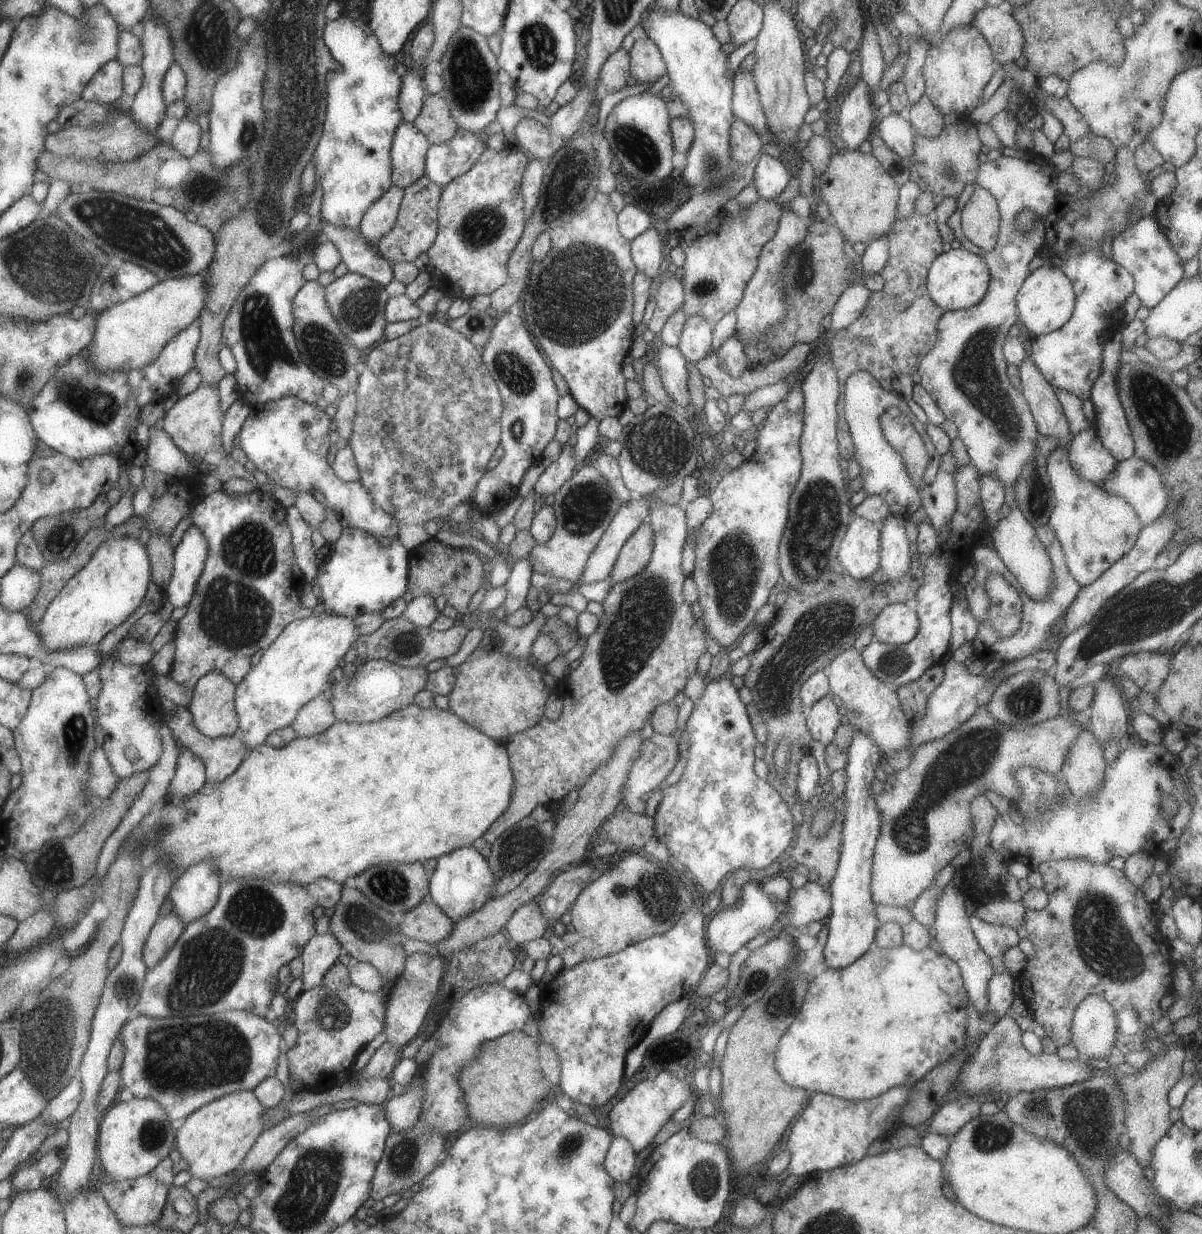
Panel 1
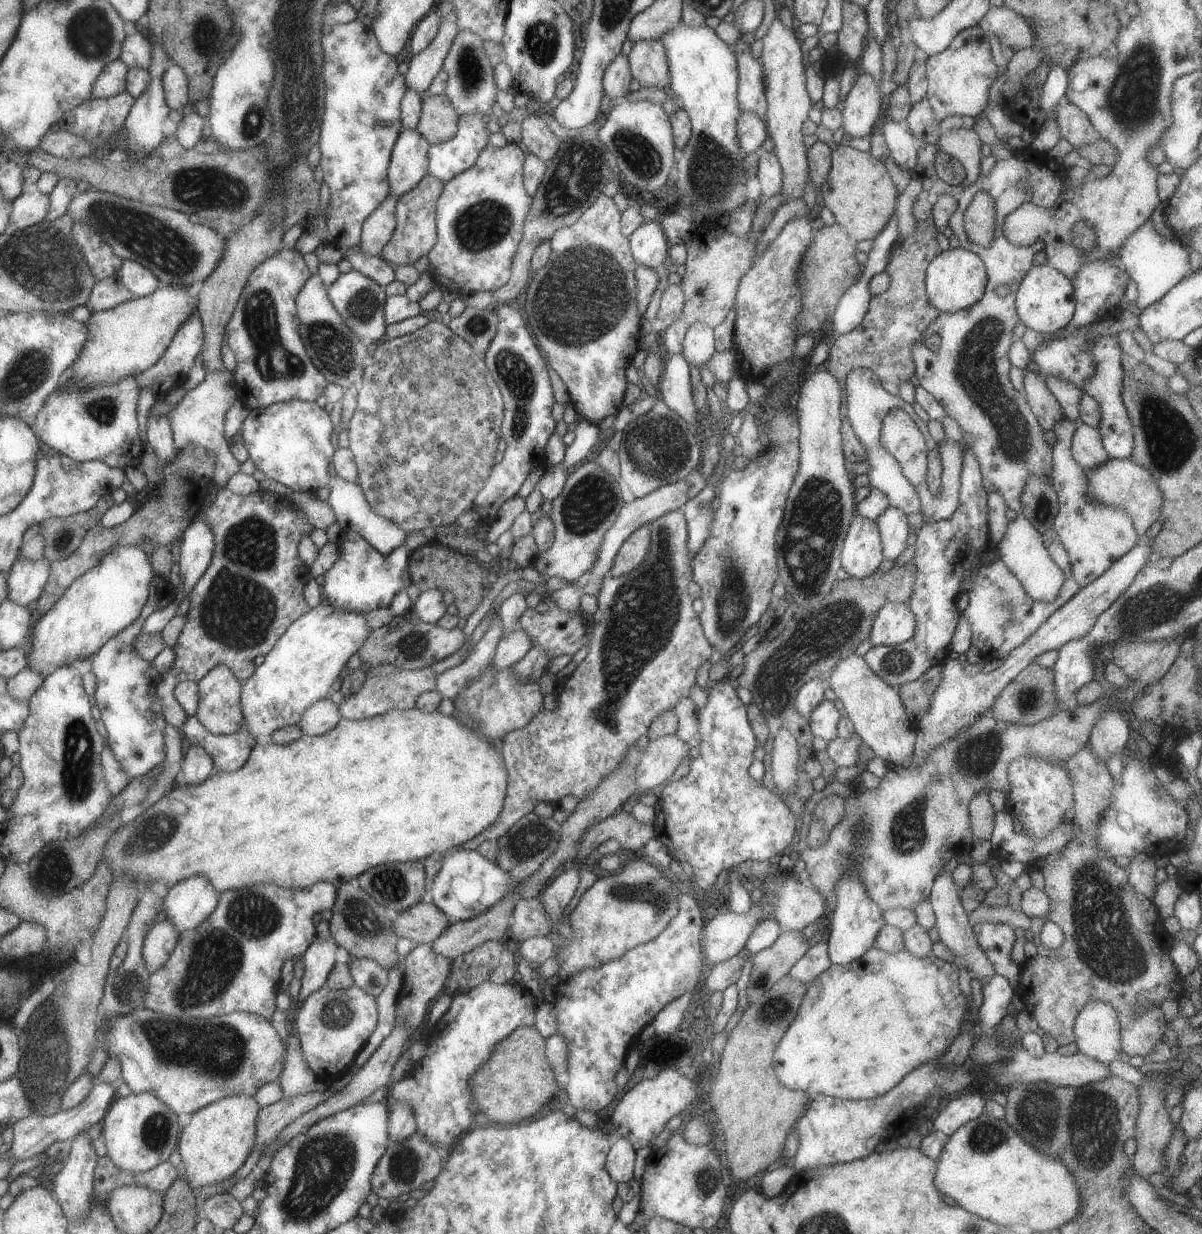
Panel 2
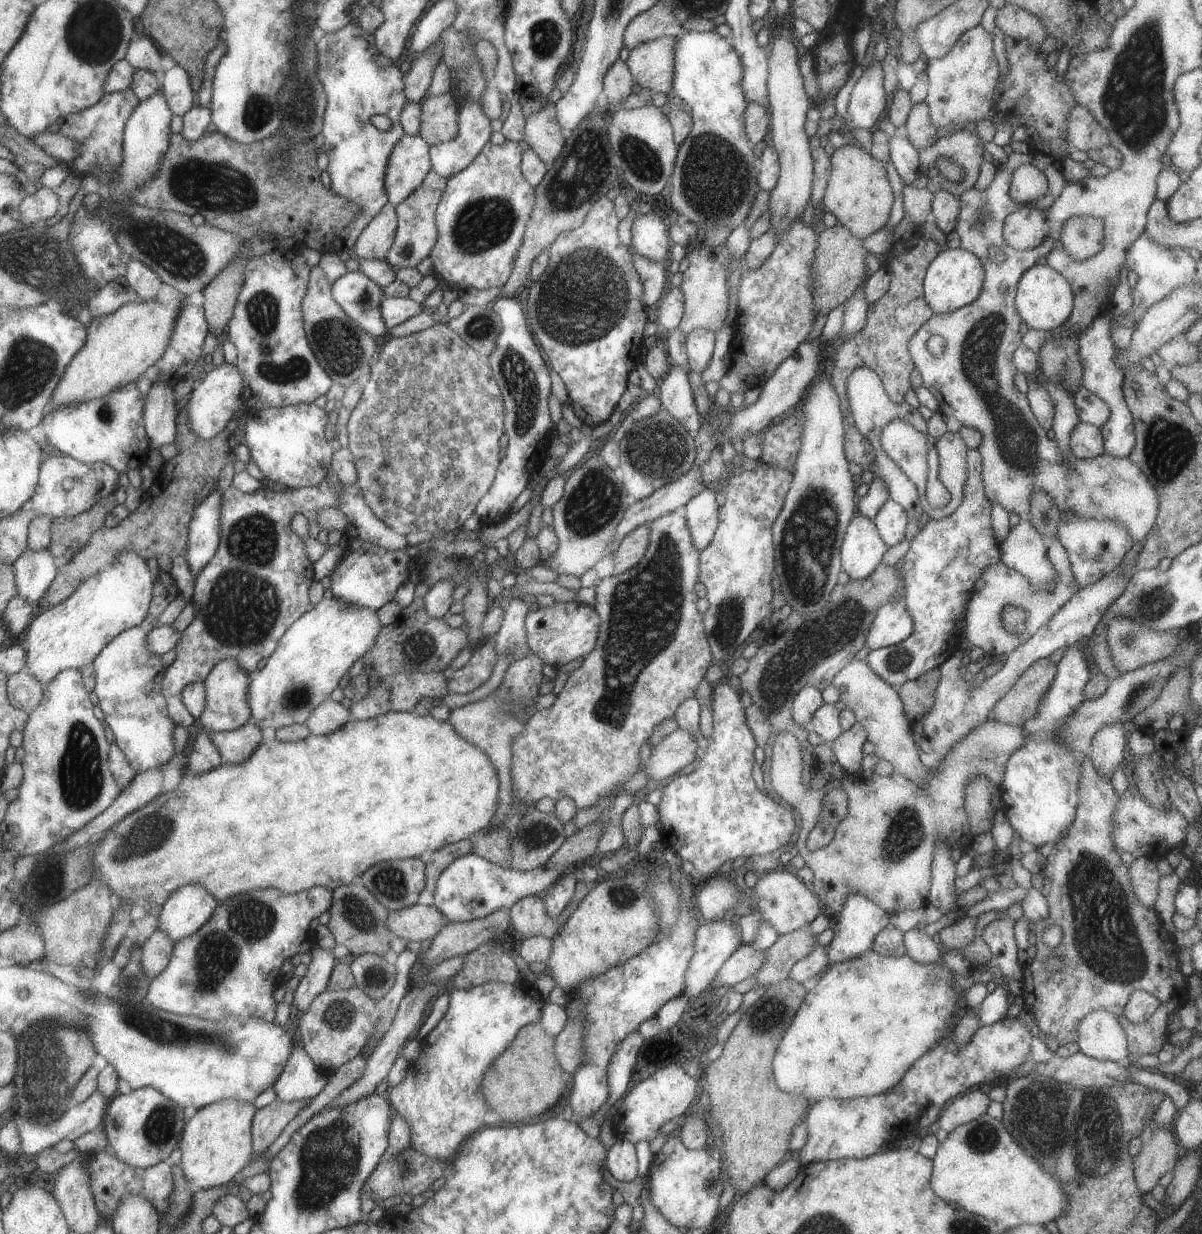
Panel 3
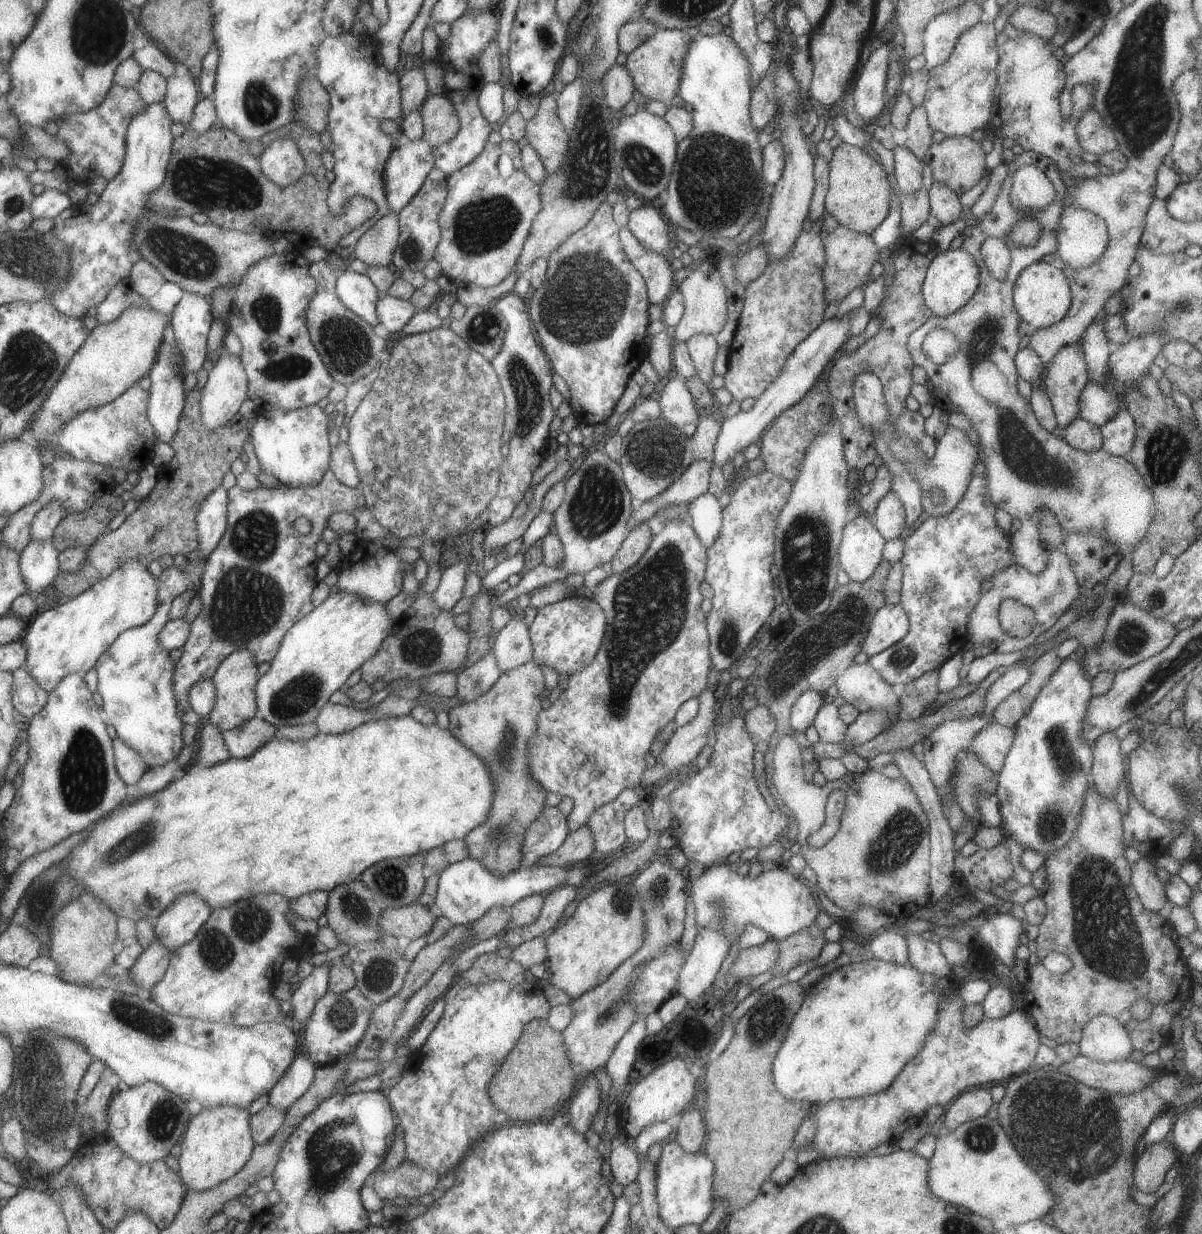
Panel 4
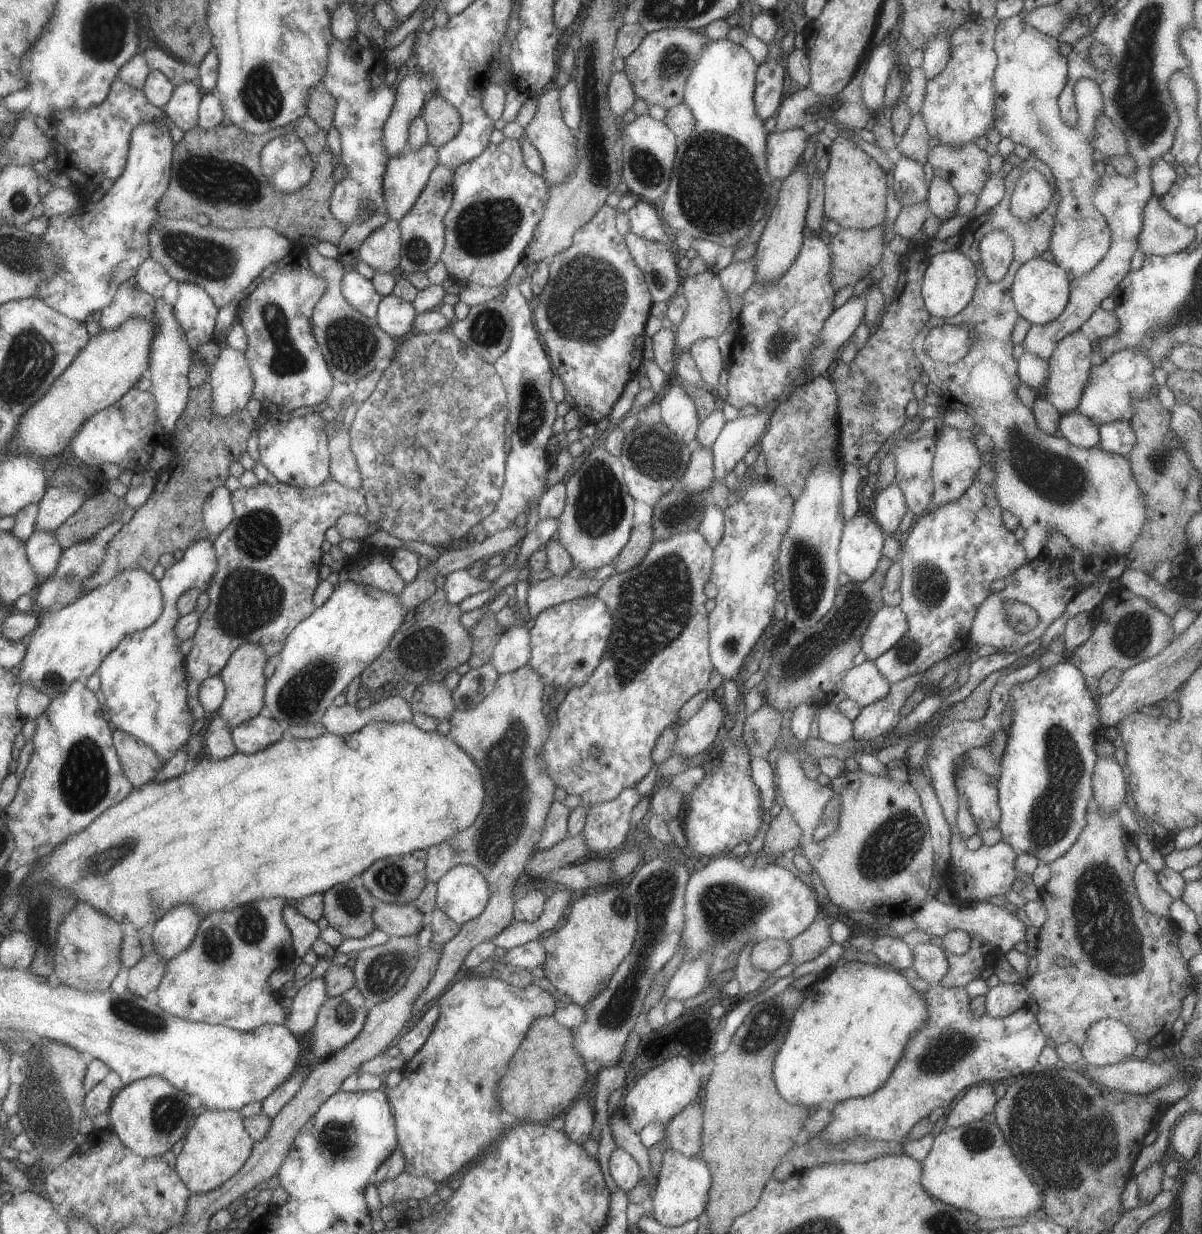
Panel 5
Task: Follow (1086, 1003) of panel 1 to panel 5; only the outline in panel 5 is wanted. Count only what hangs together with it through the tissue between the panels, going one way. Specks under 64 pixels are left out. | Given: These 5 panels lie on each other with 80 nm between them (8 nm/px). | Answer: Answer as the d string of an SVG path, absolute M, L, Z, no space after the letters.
M1104 1017L1087 1028L1080 1052L1083 1062L1106 1066L1132 1059L1135 1047L1135 1040L1125 1024Z

